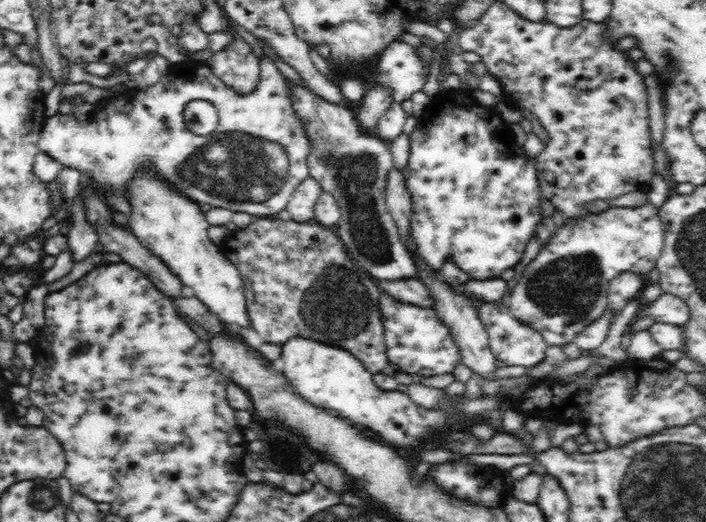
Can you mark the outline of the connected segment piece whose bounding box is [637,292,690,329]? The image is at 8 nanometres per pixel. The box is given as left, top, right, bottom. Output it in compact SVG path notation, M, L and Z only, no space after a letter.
M664 292L652 304L638 310L637 317L641 316L650 316L656 322L673 324L684 329L690 318L690 309L681 298Z

